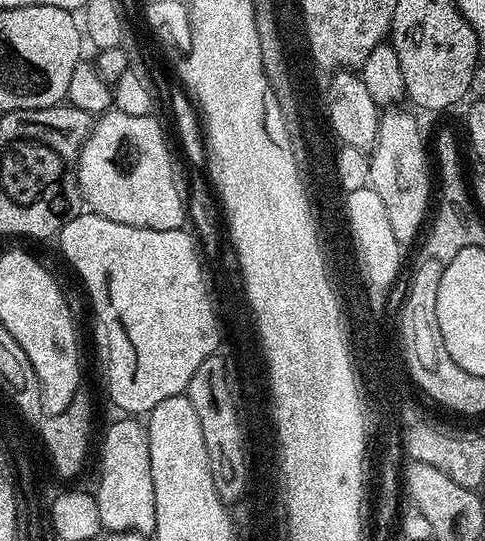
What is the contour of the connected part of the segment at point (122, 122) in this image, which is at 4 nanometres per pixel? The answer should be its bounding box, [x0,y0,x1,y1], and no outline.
[76,110,186,230]

